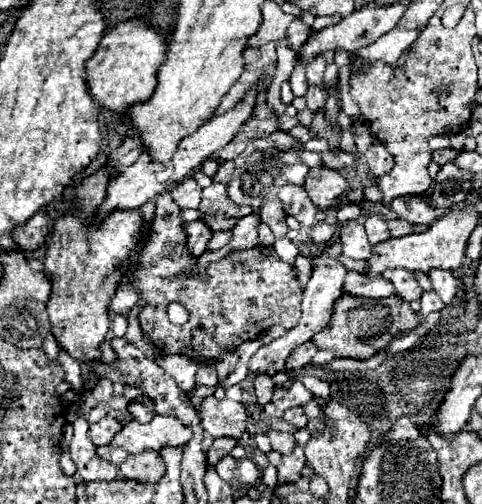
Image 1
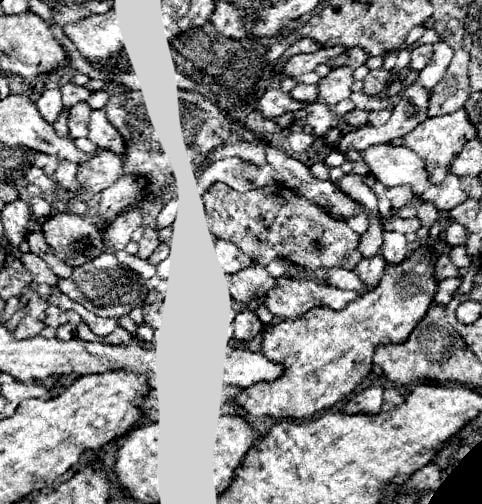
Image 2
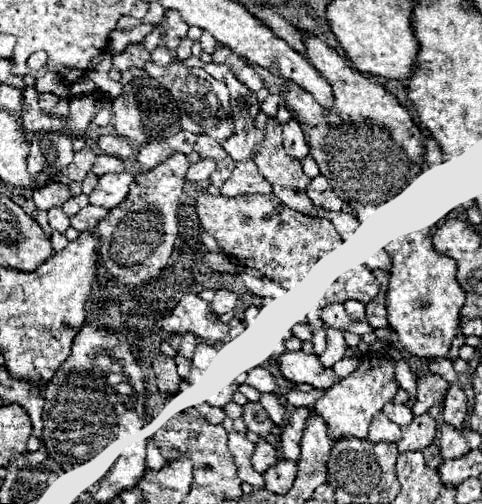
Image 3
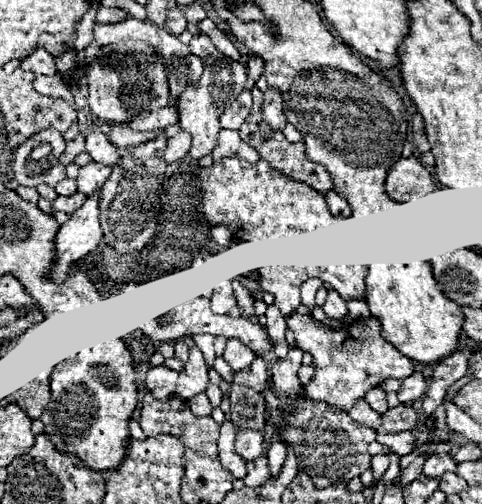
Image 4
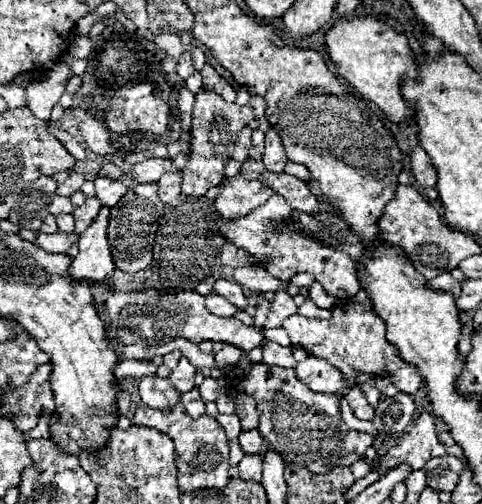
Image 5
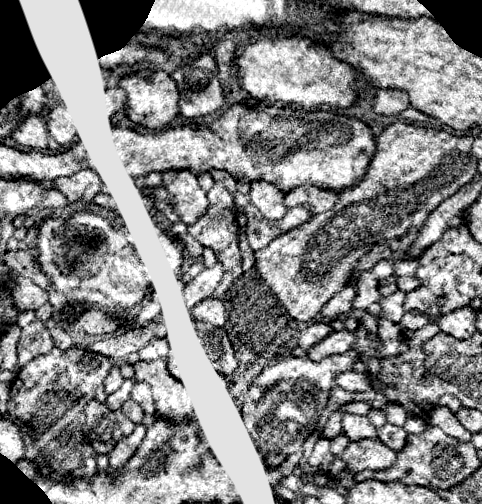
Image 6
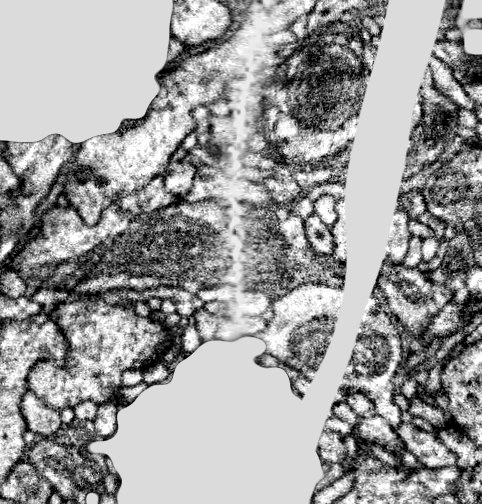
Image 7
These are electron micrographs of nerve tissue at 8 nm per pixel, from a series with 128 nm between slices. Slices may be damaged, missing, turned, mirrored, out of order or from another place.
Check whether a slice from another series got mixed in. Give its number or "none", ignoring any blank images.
none

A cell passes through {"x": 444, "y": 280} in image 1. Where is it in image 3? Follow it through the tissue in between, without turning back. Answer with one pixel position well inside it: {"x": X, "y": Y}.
{"x": 56, "y": 194}

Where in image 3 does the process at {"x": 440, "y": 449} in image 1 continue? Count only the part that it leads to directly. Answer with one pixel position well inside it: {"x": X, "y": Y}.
{"x": 33, "y": 319}

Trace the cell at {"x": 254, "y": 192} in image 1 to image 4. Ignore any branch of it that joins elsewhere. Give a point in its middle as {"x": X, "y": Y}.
{"x": 183, "y": 69}

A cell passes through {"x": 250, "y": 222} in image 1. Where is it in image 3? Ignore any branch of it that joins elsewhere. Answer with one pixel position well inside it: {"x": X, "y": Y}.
{"x": 246, "y": 180}

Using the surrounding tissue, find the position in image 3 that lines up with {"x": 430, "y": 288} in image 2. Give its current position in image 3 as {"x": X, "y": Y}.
{"x": 442, "y": 314}

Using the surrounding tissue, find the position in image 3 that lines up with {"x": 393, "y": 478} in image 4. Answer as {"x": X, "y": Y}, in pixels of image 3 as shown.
{"x": 414, "y": 497}

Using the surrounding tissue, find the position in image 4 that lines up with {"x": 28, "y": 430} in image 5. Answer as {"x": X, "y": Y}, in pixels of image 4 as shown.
{"x": 30, "y": 414}

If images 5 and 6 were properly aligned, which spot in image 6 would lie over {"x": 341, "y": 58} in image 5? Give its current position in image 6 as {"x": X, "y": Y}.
{"x": 250, "y": 87}

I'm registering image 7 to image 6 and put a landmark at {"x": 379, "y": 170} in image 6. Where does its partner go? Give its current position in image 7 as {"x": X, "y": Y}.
{"x": 88, "y": 225}

